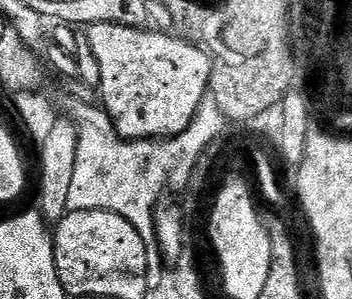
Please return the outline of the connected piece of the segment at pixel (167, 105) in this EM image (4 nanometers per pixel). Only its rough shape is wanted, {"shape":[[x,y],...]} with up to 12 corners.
{"shape":[[87,28],[124,140],[185,130],[213,57],[168,31]]}

